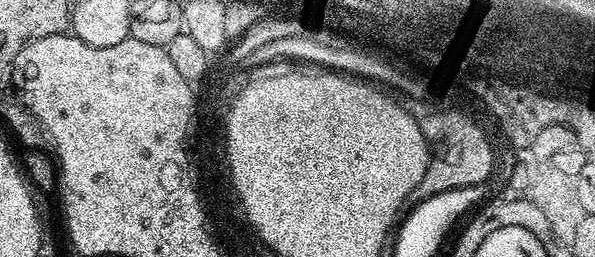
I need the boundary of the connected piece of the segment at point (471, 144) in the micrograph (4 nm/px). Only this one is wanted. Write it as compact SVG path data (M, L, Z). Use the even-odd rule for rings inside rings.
M456 113L436 115L426 121L426 130L423 133L429 143L430 158L426 175L422 177L418 187L407 195L405 201L407 208L417 207L424 200L428 200L440 192L446 192L446 190L487 182L494 169L493 155L483 129L476 126L474 121L468 121L466 117L456 115Z

